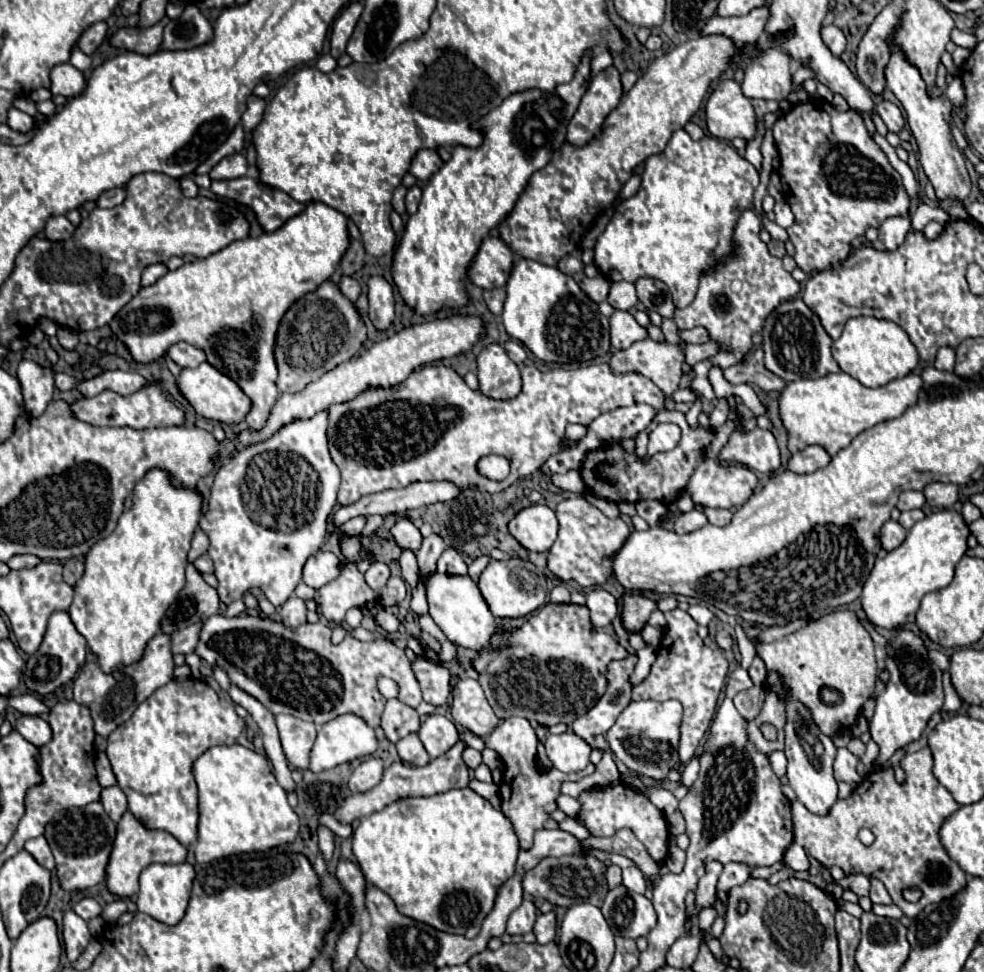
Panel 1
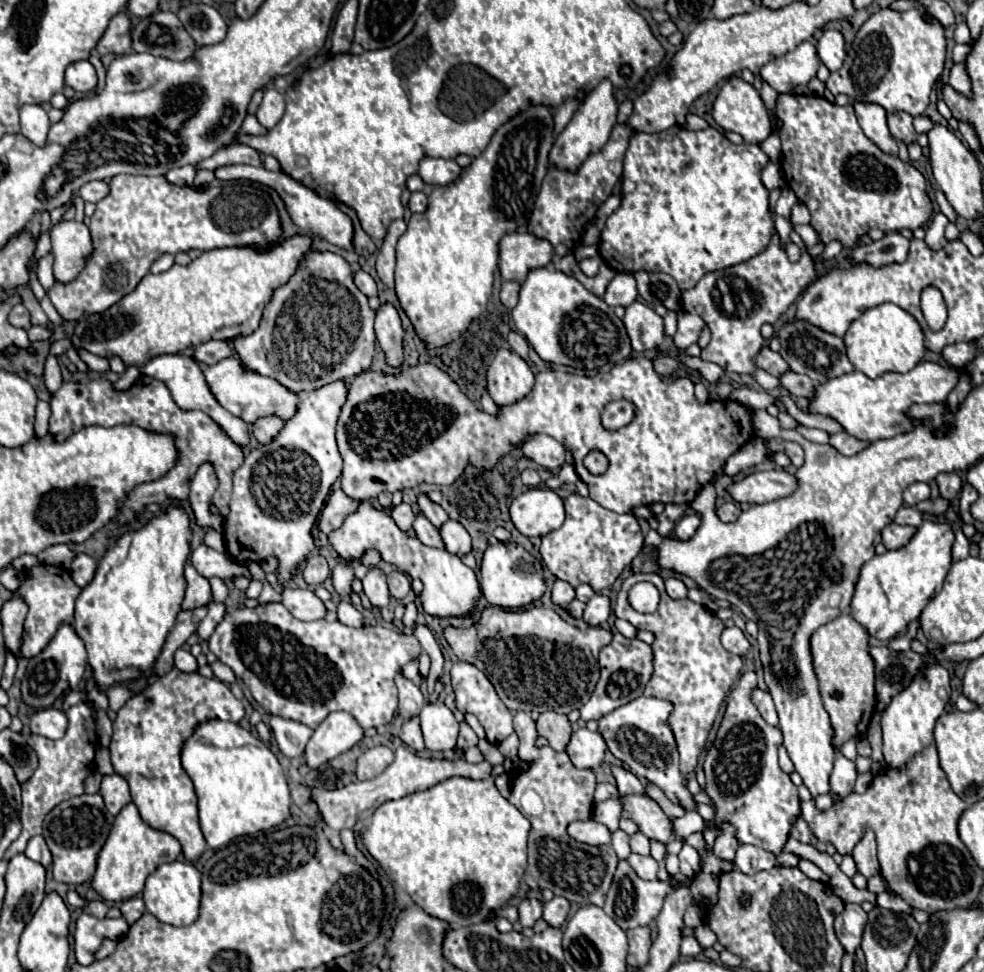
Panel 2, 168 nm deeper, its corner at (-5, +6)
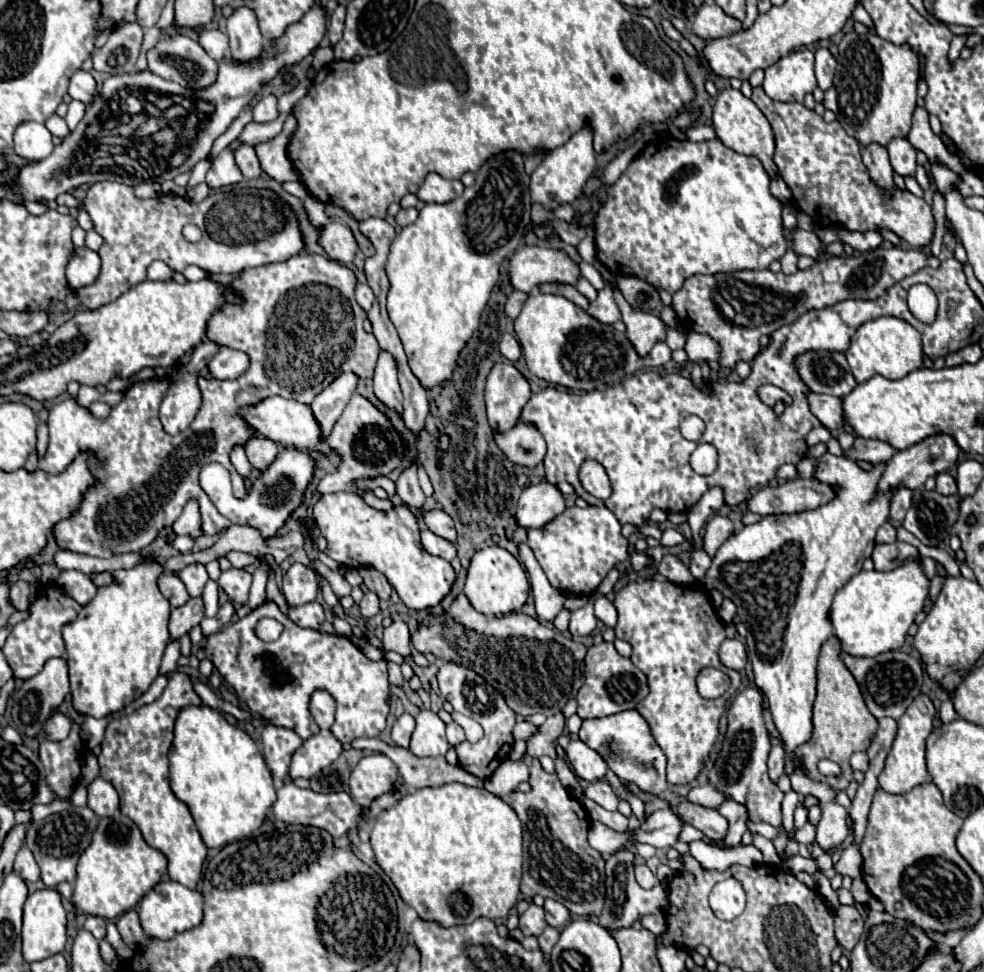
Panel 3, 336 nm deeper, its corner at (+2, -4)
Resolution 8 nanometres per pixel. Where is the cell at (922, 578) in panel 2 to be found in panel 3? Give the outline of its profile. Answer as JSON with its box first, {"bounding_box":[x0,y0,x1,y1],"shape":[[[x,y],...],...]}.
{"bounding_box":[829,560,929,656],"shape":[[[907,560],[903,566],[895,568],[893,572],[861,570],[835,594],[833,606],[829,608],[829,622],[841,644],[841,650],[851,656],[877,656],[889,650],[899,650],[907,638],[909,626],[913,624],[915,616],[923,610],[923,602],[927,594],[929,594],[929,580],[923,574],[923,566],[915,560]]]}

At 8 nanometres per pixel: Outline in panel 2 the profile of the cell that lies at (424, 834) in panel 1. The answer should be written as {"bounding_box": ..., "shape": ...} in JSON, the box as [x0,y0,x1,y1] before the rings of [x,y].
{"bounding_box":[362,765,530,926],"shape":[[[496,765],[493,767],[491,776],[484,778],[484,780],[468,780],[468,778],[448,778],[424,792],[414,792],[414,794],[408,794],[400,800],[390,800],[390,802],[384,802],[372,816],[372,822],[370,826],[362,832],[362,842],[366,846],[366,850],[370,852],[370,856],[386,870],[390,870],[392,874],[392,880],[424,910],[428,912],[430,916],[436,916],[448,924],[454,924],[454,926],[472,926],[472,924],[478,924],[482,922],[490,910],[506,904],[520,888],[520,880],[522,880],[522,874],[524,874],[524,868],[526,868],[526,840],[528,840],[528,832],[530,832],[530,822],[524,818],[524,814],[512,806],[506,798],[502,798],[502,794],[498,792],[495,778],[498,775],[505,773],[502,765]]]}

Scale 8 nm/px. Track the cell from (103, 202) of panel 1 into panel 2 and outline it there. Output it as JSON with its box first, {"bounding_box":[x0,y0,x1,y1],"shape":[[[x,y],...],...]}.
{"bounding_box":[80,180,110,203],"shape":[[[98,180],[88,182],[80,188],[80,196],[84,198],[85,202],[97,203],[102,200],[104,196],[108,196],[108,192],[110,192],[108,184]]]}

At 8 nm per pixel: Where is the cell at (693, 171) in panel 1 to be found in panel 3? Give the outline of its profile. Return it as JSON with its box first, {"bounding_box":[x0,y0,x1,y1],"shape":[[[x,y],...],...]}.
{"bounding_box":[595,138,789,294],"shape":[[[663,138],[653,142],[611,186],[609,198],[595,218],[597,258],[617,276],[631,274],[671,294],[693,274],[765,270],[789,248],[781,222],[783,204],[769,192],[769,184],[771,178],[759,158],[737,154],[719,138],[707,142]]]}

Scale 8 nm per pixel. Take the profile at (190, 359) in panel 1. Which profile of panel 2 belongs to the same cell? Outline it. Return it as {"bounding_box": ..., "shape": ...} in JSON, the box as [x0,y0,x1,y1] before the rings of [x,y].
{"bounding_box":[194,340,232,364],"shape":[[[208,340],[204,344],[194,346],[194,358],[204,364],[216,364],[222,358],[232,356],[232,346],[222,340]]]}

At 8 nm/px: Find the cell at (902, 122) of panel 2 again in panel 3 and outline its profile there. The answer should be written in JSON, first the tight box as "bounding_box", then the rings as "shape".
{"bounding_box":[887,138,917,178],"shape":[[[895,138],[895,140],[891,140],[889,146],[887,146],[887,152],[889,152],[891,166],[893,166],[895,174],[899,174],[903,178],[915,176],[915,168],[917,168],[915,154],[917,154],[917,150],[909,144],[907,138]]]}

